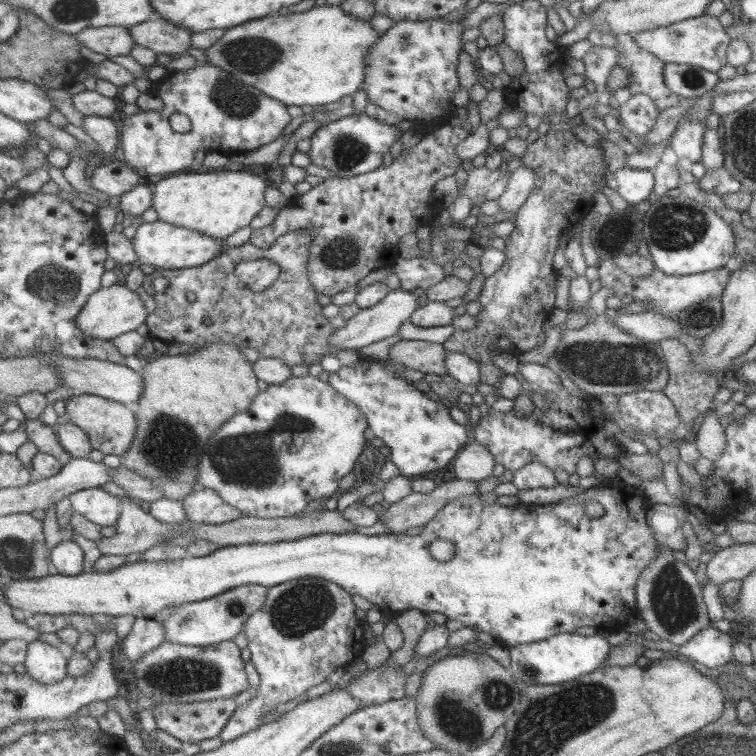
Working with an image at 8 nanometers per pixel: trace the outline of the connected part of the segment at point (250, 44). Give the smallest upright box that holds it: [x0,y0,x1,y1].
[206,5,382,106]

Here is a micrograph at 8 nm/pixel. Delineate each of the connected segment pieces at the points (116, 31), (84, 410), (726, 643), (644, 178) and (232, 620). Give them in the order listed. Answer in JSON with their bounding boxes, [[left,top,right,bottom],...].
[[76,26,136,56],[67,394,138,458],[677,625,731,668],[604,167,654,205],[166,584,270,646]]

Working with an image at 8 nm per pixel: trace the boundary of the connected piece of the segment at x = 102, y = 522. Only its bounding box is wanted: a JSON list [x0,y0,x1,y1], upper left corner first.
[69,487,122,527]

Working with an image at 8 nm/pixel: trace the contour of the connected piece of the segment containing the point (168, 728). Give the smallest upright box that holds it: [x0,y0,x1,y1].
[151,698,239,744]

